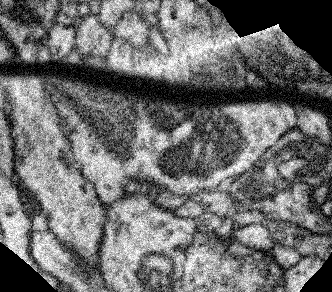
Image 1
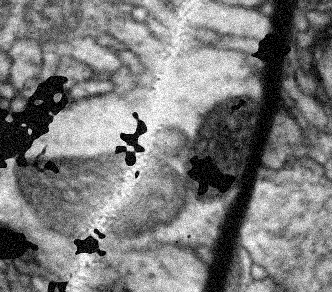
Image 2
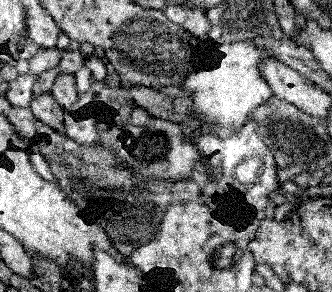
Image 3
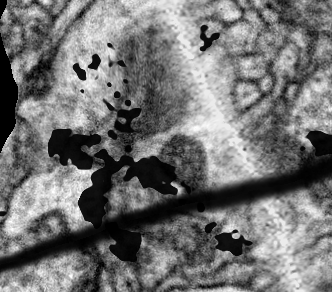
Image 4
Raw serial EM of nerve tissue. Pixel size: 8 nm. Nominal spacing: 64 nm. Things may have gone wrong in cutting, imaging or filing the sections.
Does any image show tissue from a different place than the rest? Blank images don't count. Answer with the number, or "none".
none

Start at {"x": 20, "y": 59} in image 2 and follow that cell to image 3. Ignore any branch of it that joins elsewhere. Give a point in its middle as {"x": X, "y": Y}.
{"x": 44, "y": 108}

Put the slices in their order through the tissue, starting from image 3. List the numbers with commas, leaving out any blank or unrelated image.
3, 4, 1, 2

